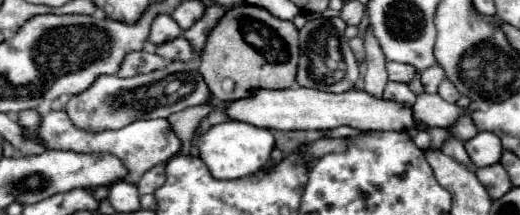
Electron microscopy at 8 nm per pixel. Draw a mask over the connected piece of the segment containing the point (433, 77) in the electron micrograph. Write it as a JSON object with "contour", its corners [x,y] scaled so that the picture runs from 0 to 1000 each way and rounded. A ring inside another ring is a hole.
{"contour":[[[848,307],[821,316],[821,326],[810,335],[810,381],[817,400],[817,428],[825,428],[825,437],[837,437],[840,428],[840,409],[844,409],[844,391],[848,391],[852,363],[856,363],[856,335],[852,335]]]}

